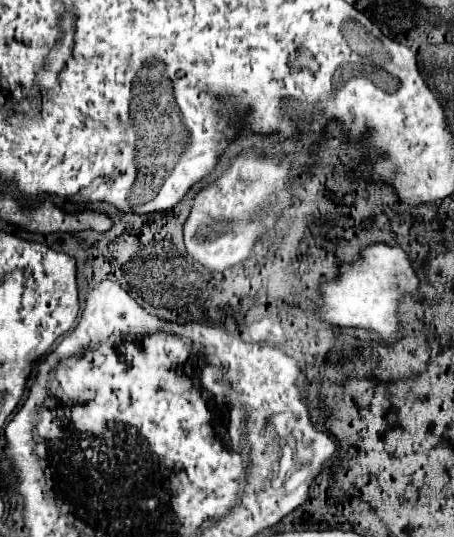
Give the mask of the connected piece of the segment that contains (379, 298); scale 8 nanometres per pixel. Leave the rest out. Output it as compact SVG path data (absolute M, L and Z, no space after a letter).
M373 243L361 249L359 257L351 263L343 263L339 269L339 276L335 280L321 283L319 291L323 298L323 306L317 309L317 313L323 321L331 323L333 327L367 329L375 333L379 339L383 339L381 343L387 347L403 337L399 301L405 295L411 295L415 301L425 303L425 297L419 293L419 277L411 267L409 255L401 247L387 243Z

